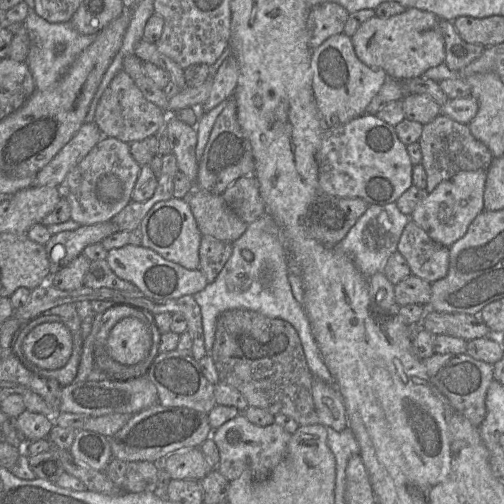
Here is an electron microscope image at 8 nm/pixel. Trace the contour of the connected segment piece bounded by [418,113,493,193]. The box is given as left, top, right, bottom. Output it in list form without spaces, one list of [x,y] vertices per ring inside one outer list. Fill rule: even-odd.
[[[441,113],[423,125],[418,143],[422,154],[421,165],[426,173],[426,193],[460,172],[487,169],[493,159],[487,146],[471,134],[467,124],[459,123]]]

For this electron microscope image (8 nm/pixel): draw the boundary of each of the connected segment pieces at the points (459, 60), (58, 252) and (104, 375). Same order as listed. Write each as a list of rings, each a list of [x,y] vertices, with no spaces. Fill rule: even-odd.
[[[439,19],[438,26],[445,45],[444,63],[450,70],[458,72],[483,53],[485,47],[465,42],[455,29],[453,22]]]
[[[108,221],[82,225],[75,230],[52,235],[44,245],[50,263],[51,275],[63,269],[77,256],[81,255],[85,247],[101,243],[103,239],[118,231],[117,227],[111,221]]]
[[[113,305],[109,307],[101,318],[98,318],[97,314],[95,314],[90,332],[83,343],[80,364],[74,381],[99,381],[105,379],[128,380],[146,375],[150,365],[159,353],[160,337],[161,333],[159,332],[154,321],[154,315],[150,312],[144,312],[131,306]],[[126,317],[136,317],[140,319],[147,324],[151,332],[151,349],[149,354],[135,365],[121,364],[112,359],[107,351],[106,342],[110,331],[116,323]]]

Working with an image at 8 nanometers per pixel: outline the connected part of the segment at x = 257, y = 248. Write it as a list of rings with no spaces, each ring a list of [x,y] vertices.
[[[264,213],[248,225],[246,231],[232,243],[232,246],[232,255],[217,278],[208,283],[203,290],[192,295],[201,309],[206,355],[210,355],[213,348],[219,315],[231,309],[248,309],[289,322],[299,335],[313,377],[334,385],[334,379],[320,355],[306,311],[293,296],[288,280],[288,253],[281,244],[280,229],[273,217]]]

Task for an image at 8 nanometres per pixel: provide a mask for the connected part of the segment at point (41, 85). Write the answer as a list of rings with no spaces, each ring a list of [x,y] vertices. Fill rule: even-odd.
[[[29,9],[24,20],[29,37],[29,51],[26,63],[33,76],[36,90],[46,90],[58,81],[74,62],[77,56],[93,43],[97,34],[83,35],[76,31],[69,22],[50,23],[41,18],[34,9]],[[57,43],[63,44],[61,53],[55,51]]]

